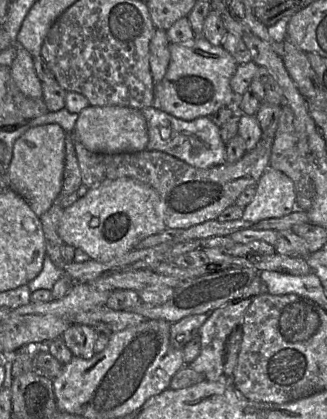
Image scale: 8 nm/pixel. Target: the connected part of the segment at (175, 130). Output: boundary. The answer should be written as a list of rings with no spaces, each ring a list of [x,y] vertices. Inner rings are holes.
[[[154,106],[141,109],[148,130],[147,151],[163,151],[187,164],[206,169],[225,163],[226,144],[220,136],[220,127],[214,124],[209,117],[201,116],[191,121],[174,117]]]

